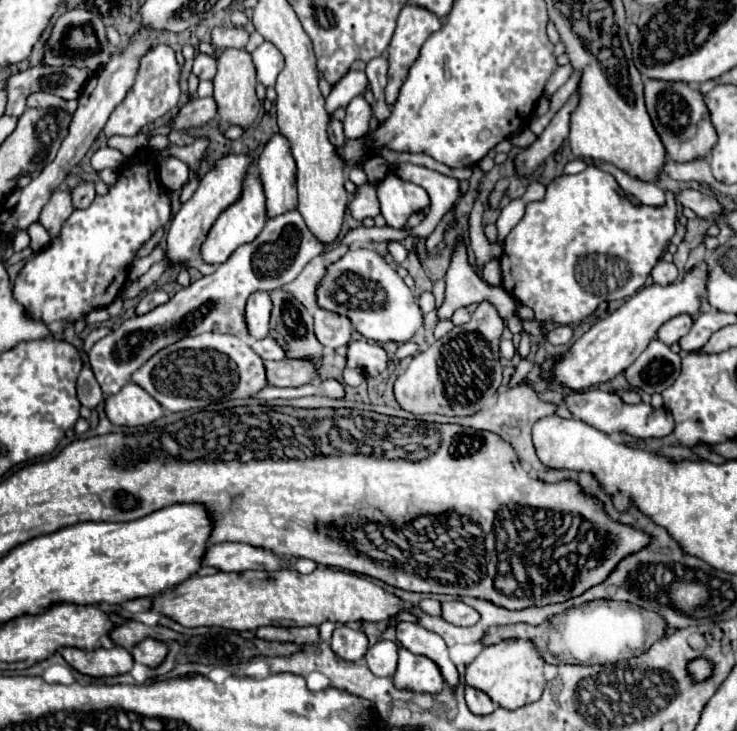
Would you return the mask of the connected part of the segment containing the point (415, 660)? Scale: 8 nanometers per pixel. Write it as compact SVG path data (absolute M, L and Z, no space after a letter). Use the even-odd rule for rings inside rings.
M407 648L399 650L393 682L397 688L413 688L413 692L441 692L447 686L439 666L431 658L413 654Z

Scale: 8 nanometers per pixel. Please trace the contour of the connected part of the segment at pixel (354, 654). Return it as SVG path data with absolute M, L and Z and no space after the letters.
M337 624L333 638L331 638L331 648L337 656L341 656L343 660L361 660L367 652L369 640L365 636L363 630L351 630L345 624Z

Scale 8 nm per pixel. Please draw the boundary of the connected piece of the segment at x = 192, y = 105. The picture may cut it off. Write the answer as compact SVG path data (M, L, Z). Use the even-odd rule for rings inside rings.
M195 98L187 102L173 118L173 128L199 128L217 116L215 98Z

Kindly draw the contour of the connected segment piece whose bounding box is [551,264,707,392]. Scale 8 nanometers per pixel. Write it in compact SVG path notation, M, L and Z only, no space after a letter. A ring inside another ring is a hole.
M705 264L691 268L685 272L683 280L659 286L651 284L641 288L635 296L631 296L627 302L623 302L615 312L611 312L607 318L599 320L591 326L587 334L583 334L575 344L571 344L569 352L565 352L563 360L555 366L553 382L561 382L569 386L571 390L587 390L599 382L613 380L617 374L625 372L629 364L649 346L653 336L657 336L657 330L667 320L679 316L679 314L699 314L701 300L705 298L705 286L707 286L707 268Z

